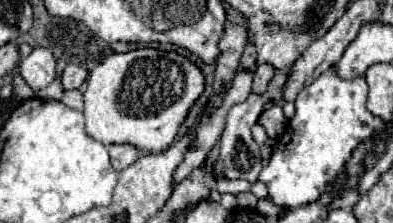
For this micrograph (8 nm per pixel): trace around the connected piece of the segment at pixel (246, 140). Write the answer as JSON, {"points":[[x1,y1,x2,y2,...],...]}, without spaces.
{"points":[[276,72,276,76,272,78,266,94,262,94,262,96,250,94,246,98,246,102,236,104,236,106,230,108,230,112,226,116,226,128,224,128,222,138,220,138,220,154,218,154,218,160,214,164,214,170,220,176,230,178,230,180,232,178,242,178,242,180,248,180,248,182,256,182,258,180,258,172,262,170,262,158,260,158,258,144,250,136,250,128,256,124,256,120,258,120,258,116,262,112,264,102,268,102,268,100,280,100,282,98,282,84,284,82,286,82,286,74]]}

